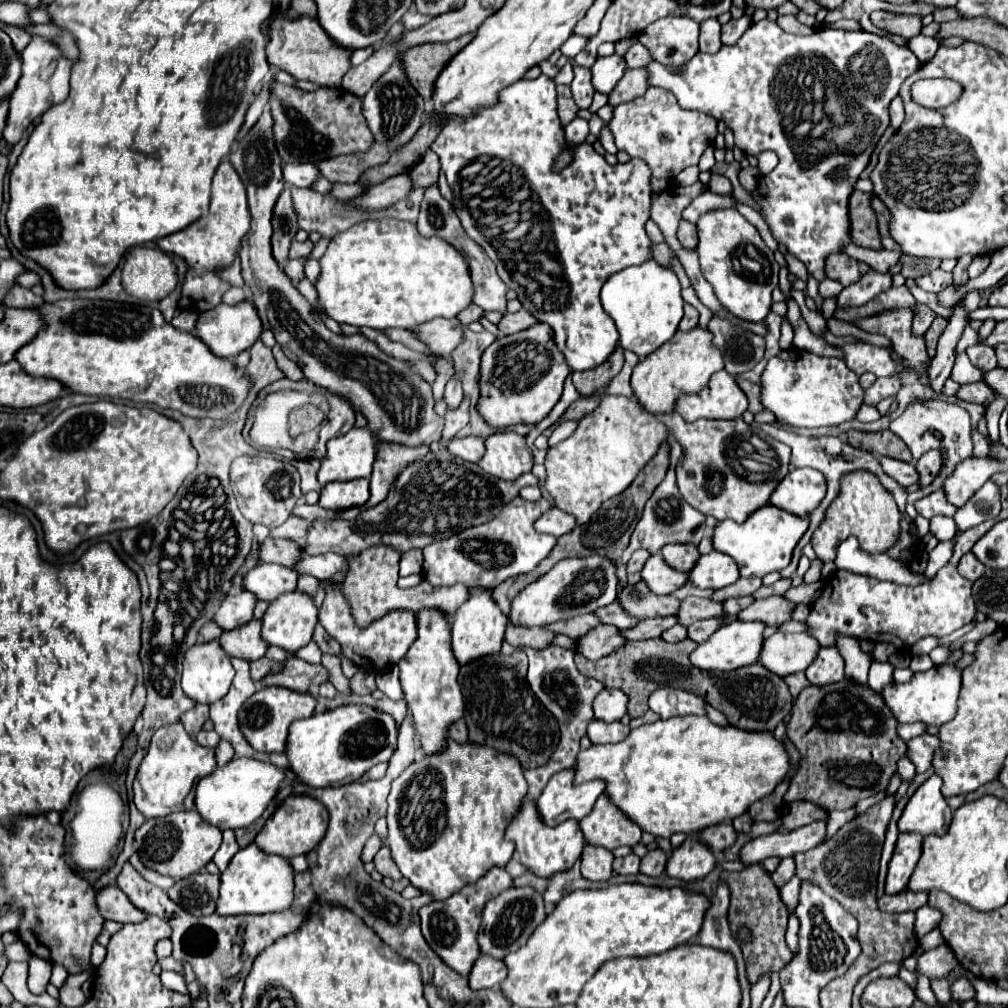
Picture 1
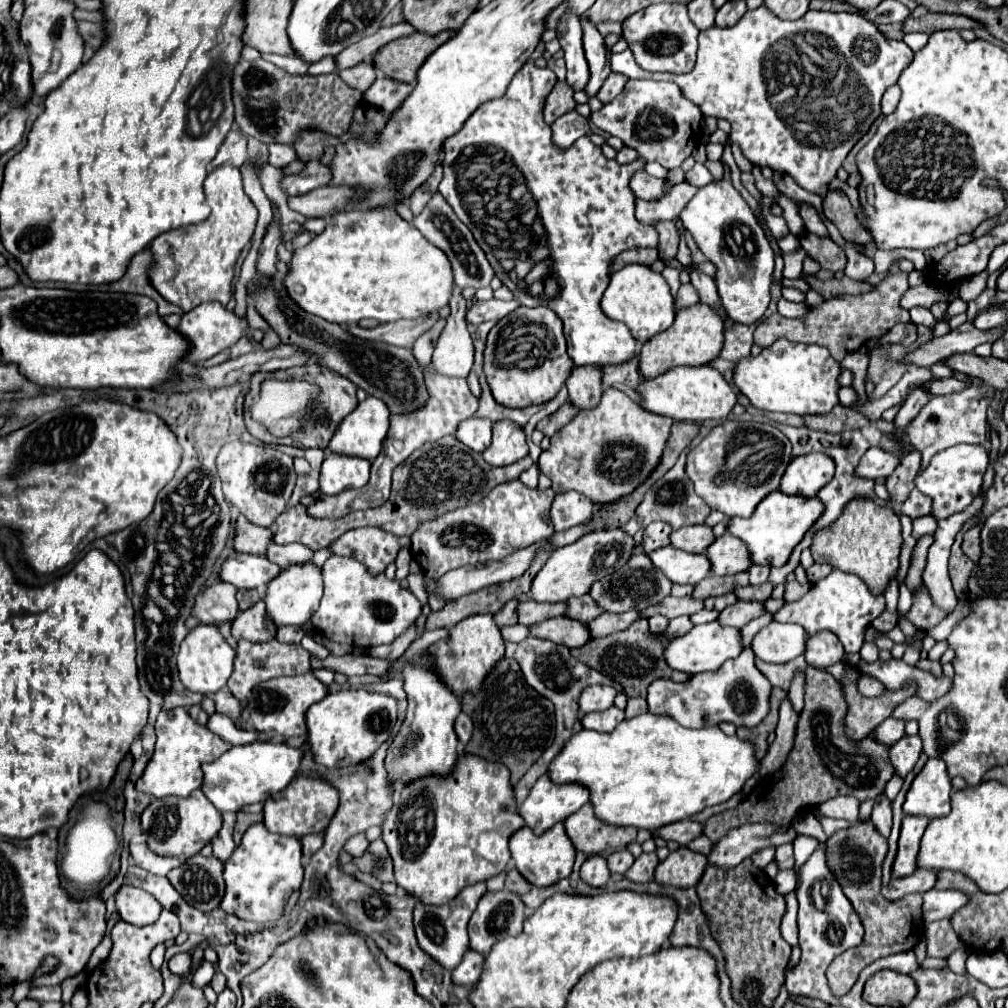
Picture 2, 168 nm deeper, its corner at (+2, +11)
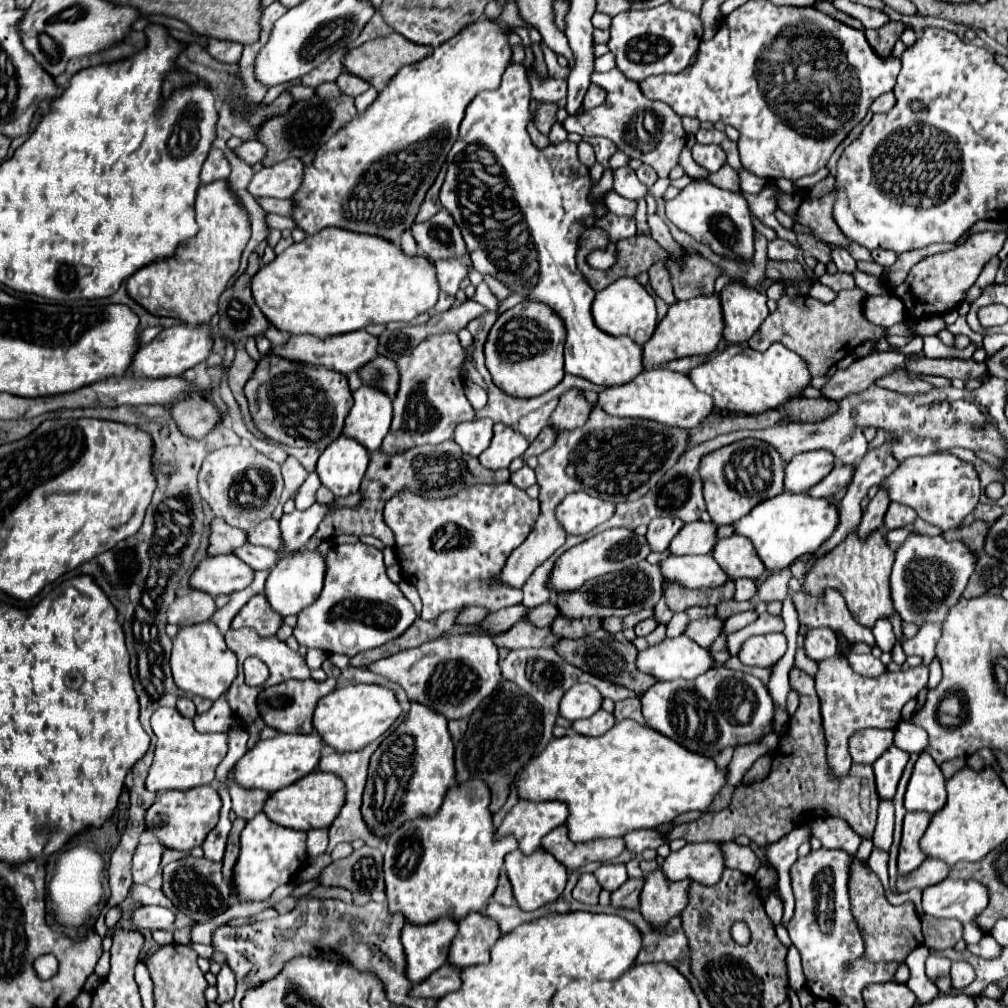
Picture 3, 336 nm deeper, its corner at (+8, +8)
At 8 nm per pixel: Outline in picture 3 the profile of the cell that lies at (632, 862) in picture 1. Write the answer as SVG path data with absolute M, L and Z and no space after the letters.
M601 864L595 870L595 878L603 890L615 892L627 880L627 870L623 864Z

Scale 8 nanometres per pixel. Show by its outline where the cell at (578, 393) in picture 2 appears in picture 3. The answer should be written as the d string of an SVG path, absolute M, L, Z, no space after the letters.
M573 388L559 398L559 406L551 414L551 428L557 432L579 428L587 422L589 412L591 412L591 406L583 398L583 394Z

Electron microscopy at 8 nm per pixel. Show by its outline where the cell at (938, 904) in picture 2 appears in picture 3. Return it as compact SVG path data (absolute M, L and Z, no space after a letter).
M945 878L939 884L933 884L923 890L923 910L929 916L935 918L955 918L963 925L963 939L967 944L977 944L983 936L983 932L977 926L977 916L985 910L989 902L989 894L985 886L977 880L953 880Z

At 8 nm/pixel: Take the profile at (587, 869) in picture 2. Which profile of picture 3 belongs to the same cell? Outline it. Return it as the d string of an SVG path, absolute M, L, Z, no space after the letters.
M583 874L573 888L573 898L583 904L597 904L597 896L601 892L601 886L597 884L593 874Z

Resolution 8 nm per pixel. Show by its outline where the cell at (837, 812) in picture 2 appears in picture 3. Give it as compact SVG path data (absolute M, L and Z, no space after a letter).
M799 826L791 830L787 836L783 836L779 842L765 846L769 864L777 870L779 874L779 890L783 894L783 920L781 924L787 928L787 922L793 918L793 892L791 892L791 882L789 882L789 868L797 860L797 848L799 844L807 842L811 838L807 826Z

